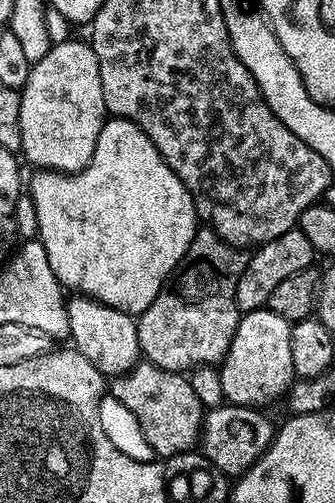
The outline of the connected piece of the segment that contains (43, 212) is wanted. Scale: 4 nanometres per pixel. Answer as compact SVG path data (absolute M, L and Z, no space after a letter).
M112 117L105 120L104 126L100 128L98 143L94 147L94 155L90 163L81 171L81 173L69 173L55 178L56 185L36 185L30 190L30 196L34 207L38 211L38 240L46 247L46 255L50 259L50 267L54 275L59 279L61 286L65 290L75 291L77 294L85 297L91 297L94 301L101 301L104 305L114 307L123 313L139 315L154 303L157 295L164 290L164 284L167 283L172 273L179 267L182 255L190 247L190 243L196 238L198 232L198 218L196 216L196 202L194 194L170 171L168 164L162 159L158 147L154 147L151 141L133 121L127 121L121 117Z

